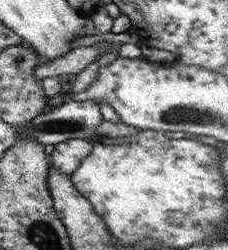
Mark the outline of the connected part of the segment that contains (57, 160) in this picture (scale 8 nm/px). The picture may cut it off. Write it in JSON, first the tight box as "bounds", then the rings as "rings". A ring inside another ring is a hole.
{"bounds":[49,139,93,176],"rings":[[[68,139],[57,143],[49,155],[52,165],[62,174],[72,176],[78,166],[91,154],[93,141],[86,139]]]}

